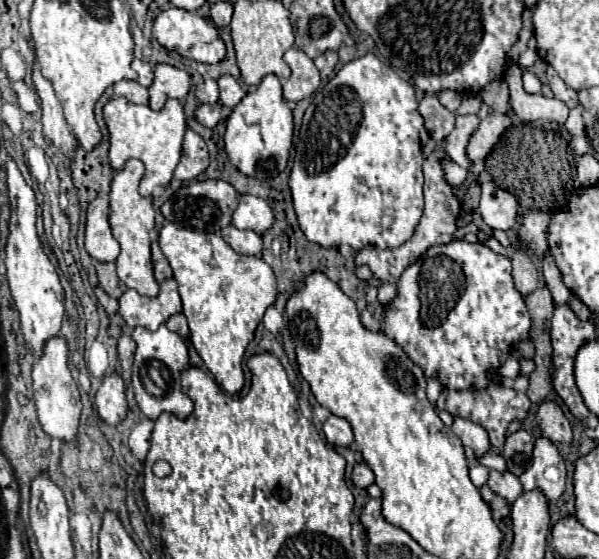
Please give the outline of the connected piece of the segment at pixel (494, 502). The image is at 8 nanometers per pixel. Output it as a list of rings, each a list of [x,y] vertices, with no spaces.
[[[483,485],[479,491],[481,491],[481,497],[485,499],[485,503],[491,507],[491,513],[493,513],[495,521],[501,521],[503,517],[509,515],[509,505],[507,505],[507,501],[503,497],[495,495],[487,485]]]

